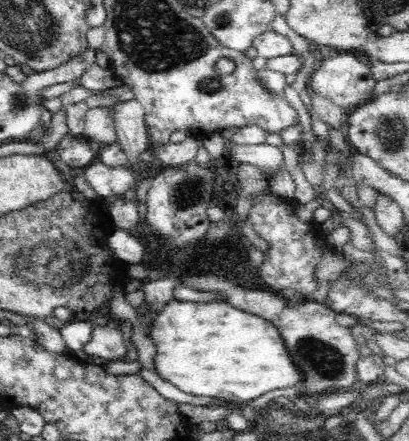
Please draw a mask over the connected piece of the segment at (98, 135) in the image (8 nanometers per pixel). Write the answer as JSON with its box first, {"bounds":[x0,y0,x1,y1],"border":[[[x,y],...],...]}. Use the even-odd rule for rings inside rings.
{"bounds":[83,107,117,144],"border":[[[109,107],[89,108],[84,119],[83,135],[95,144],[117,142],[114,117]]]}

